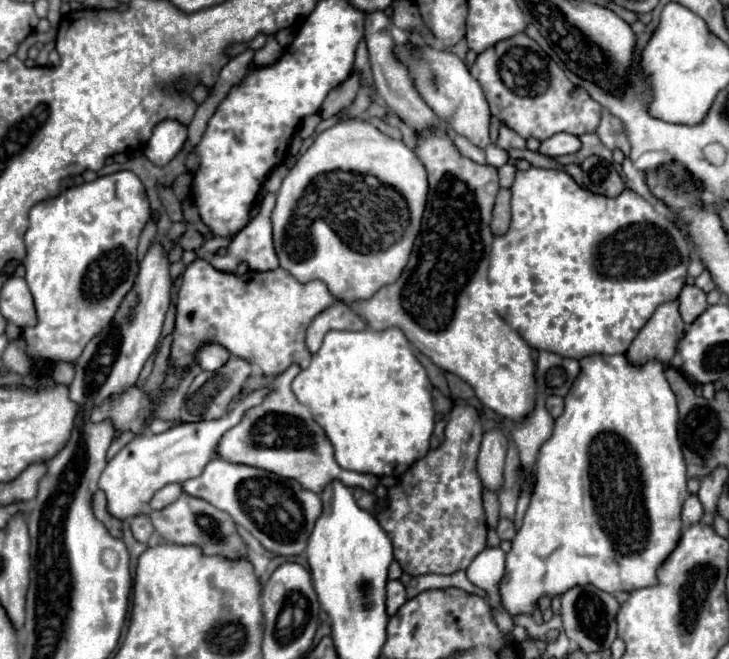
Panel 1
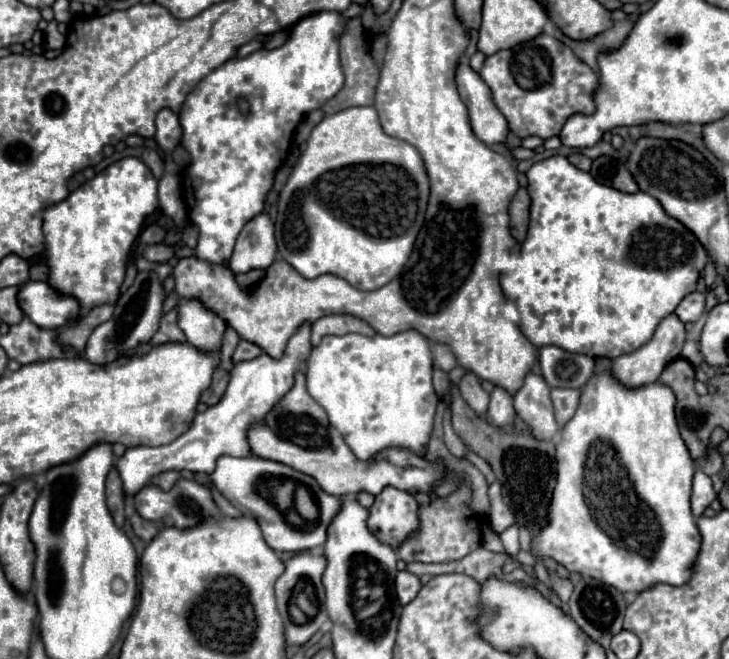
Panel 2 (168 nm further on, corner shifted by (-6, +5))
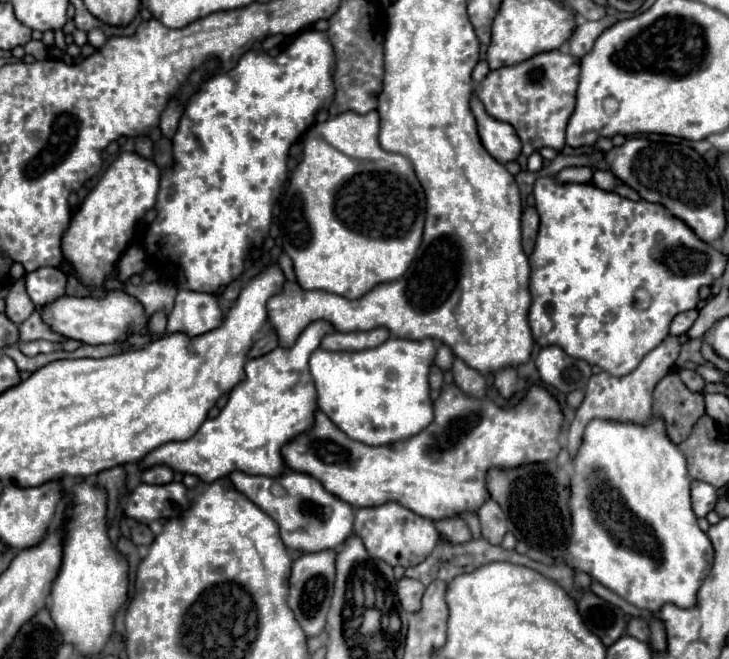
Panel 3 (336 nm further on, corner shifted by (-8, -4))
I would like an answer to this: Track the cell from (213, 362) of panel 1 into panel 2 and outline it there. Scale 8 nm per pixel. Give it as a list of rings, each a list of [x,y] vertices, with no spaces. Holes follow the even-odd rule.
[[[180,299],[178,325],[190,345],[202,353],[216,355],[222,347],[226,323],[196,299]]]

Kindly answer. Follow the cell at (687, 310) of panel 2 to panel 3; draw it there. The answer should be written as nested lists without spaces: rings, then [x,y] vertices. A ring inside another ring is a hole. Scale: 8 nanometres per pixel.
[[[688,310],[688,312],[678,314],[678,316],[672,320],[672,324],[670,324],[670,334],[672,334],[672,336],[686,334],[686,330],[694,324],[696,316],[698,316],[698,310]]]

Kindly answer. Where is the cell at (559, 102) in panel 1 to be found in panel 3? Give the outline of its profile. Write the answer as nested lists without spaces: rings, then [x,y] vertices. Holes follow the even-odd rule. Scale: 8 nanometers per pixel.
[[[538,54],[522,64],[504,66],[500,70],[492,70],[478,86],[476,96],[484,104],[486,112],[496,120],[508,122],[516,128],[516,134],[522,140],[522,152],[530,156],[532,152],[548,146],[560,152],[565,144],[565,129],[568,118],[576,106],[576,88],[580,66],[574,56],[558,54],[564,62],[546,62],[540,60],[544,54]],[[534,72],[534,80],[530,74]]]

